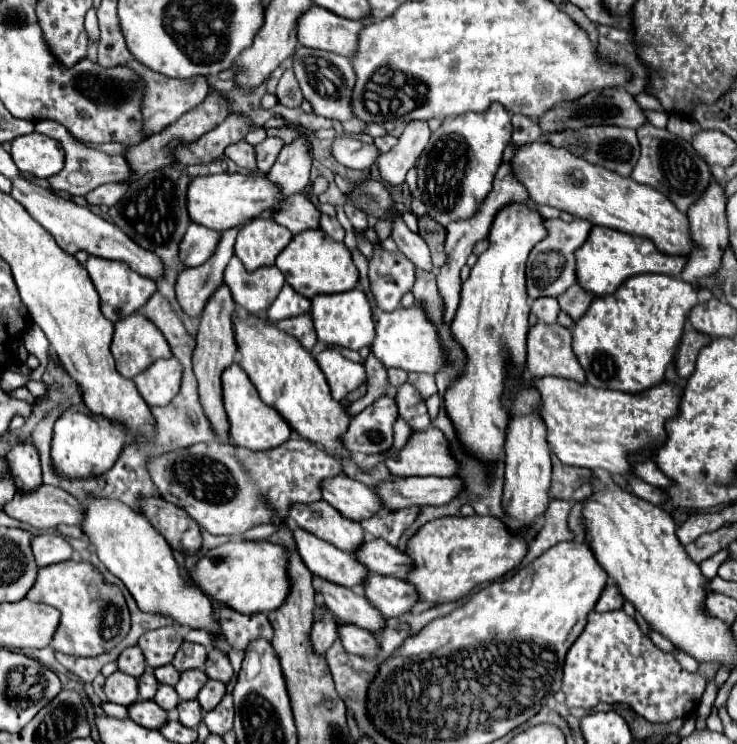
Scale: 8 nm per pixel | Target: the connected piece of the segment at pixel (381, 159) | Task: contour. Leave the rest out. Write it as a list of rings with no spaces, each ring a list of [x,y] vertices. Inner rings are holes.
[[[409,121],[405,133],[399,137],[399,143],[389,151],[377,157],[377,167],[383,183],[401,185],[405,173],[415,165],[417,157],[429,141],[429,127],[425,121]]]

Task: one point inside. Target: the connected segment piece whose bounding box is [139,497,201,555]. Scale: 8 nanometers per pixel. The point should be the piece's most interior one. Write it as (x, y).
(182, 533)

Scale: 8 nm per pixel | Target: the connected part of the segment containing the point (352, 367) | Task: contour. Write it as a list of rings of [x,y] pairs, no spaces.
[[[323,349],[315,355],[325,379],[331,387],[331,397],[335,401],[343,401],[347,393],[355,391],[361,385],[367,385],[367,375],[363,363],[355,363],[345,359],[335,349]]]

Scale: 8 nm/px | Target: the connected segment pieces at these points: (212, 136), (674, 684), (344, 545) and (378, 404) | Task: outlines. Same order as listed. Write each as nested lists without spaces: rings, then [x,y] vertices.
[[[229,115],[219,127],[205,133],[199,141],[191,143],[189,147],[181,147],[177,151],[177,161],[195,165],[195,163],[209,163],[213,159],[223,157],[225,147],[237,143],[249,131],[249,121],[239,115]]]
[[[623,609],[607,611],[607,613],[589,613],[589,621],[577,641],[571,645],[563,665],[563,693],[567,707],[583,707],[593,709],[599,703],[625,703],[633,707],[633,711],[645,717],[651,723],[667,723],[677,717],[689,717],[705,693],[707,683],[715,677],[719,665],[717,663],[699,663],[697,673],[689,673],[681,667],[673,653],[661,651],[637,625],[633,617],[629,617]]]
[[[315,501],[311,505],[291,505],[289,517],[301,527],[315,533],[319,539],[333,543],[345,553],[353,553],[363,541],[363,529],[357,521],[351,521],[335,511],[327,501]]]
[[[391,395],[379,397],[373,405],[349,419],[341,445],[349,453],[383,453],[393,445],[393,423],[397,405]]]

